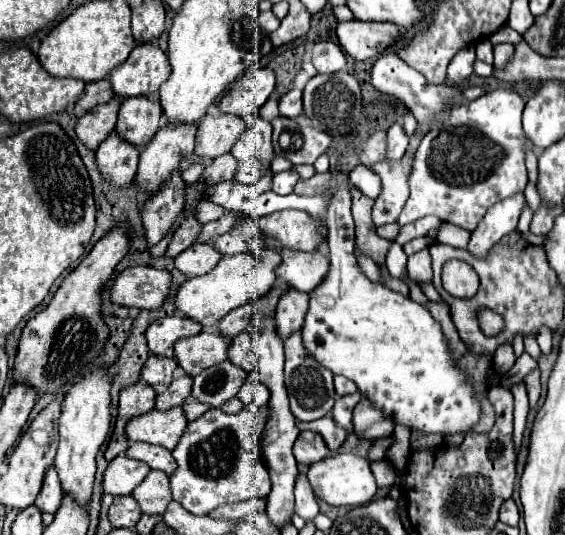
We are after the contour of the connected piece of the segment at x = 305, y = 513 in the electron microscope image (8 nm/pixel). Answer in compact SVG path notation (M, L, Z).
M300 473L296 477L294 495L296 495L296 513L302 519L314 519L318 515L318 501L316 501L316 495L304 473Z

